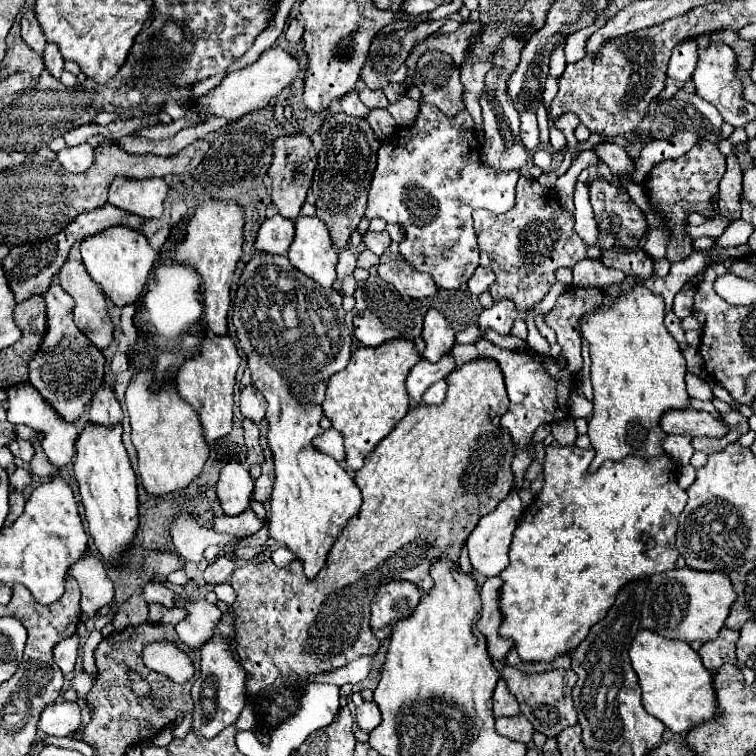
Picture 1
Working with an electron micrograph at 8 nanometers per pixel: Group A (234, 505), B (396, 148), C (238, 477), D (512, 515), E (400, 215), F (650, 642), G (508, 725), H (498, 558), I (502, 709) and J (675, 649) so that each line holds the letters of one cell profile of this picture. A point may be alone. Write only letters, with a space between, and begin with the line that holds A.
A C
B E
D H
F J
G
I

